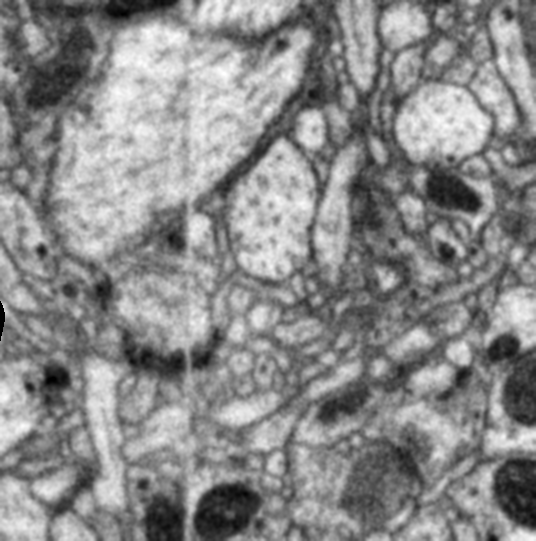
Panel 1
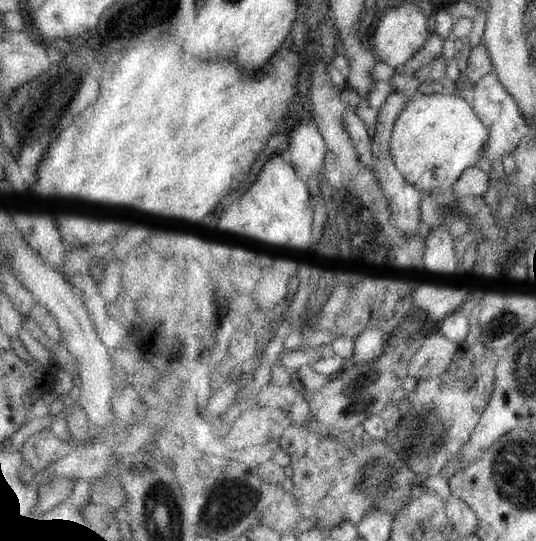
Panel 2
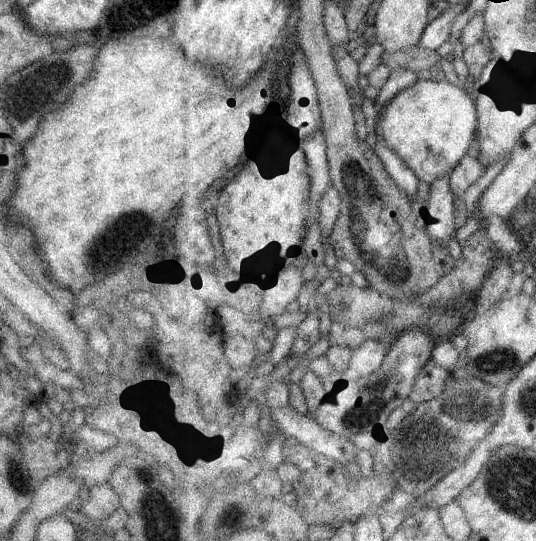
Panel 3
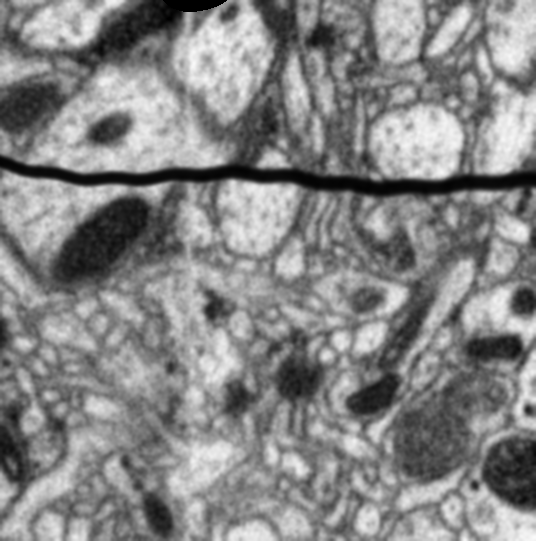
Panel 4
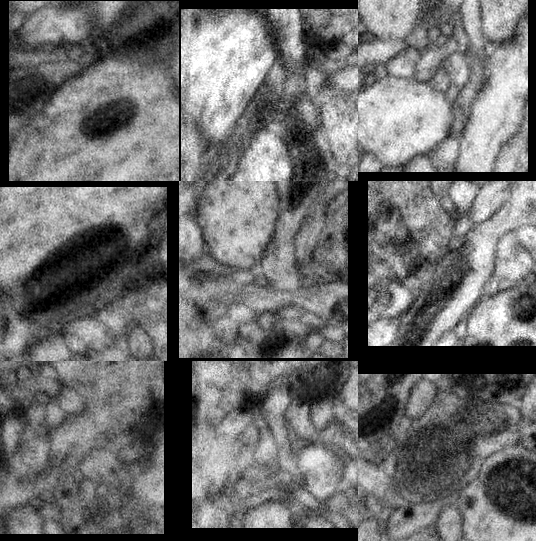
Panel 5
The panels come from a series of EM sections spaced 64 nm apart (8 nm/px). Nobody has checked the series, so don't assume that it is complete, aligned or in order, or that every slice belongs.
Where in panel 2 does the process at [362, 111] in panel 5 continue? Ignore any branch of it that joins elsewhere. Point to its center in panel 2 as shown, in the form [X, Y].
[437, 139]

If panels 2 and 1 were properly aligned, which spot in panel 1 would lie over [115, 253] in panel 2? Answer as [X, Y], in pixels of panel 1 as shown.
[112, 279]

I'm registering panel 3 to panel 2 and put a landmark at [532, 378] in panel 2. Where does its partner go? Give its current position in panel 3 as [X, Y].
[529, 405]

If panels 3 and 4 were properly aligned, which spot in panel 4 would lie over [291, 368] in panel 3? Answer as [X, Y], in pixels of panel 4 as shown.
[292, 356]

